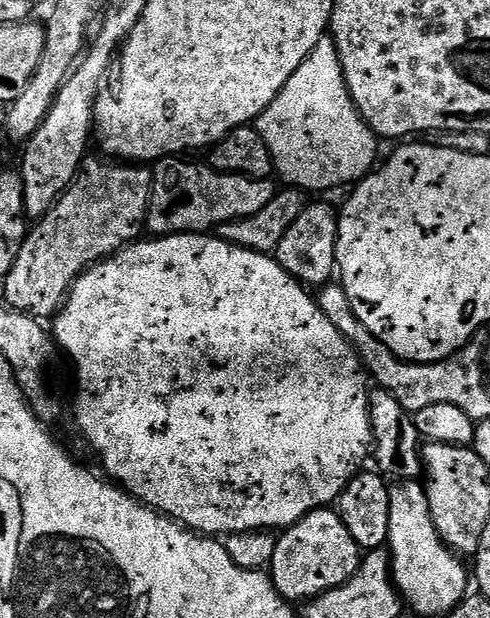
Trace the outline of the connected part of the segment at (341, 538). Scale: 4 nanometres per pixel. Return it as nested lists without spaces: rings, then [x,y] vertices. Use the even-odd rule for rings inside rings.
[[[328,506],[318,508],[309,514],[305,514],[301,519],[286,529],[277,539],[277,550],[273,554],[269,565],[269,575],[275,584],[275,589],[283,595],[288,602],[306,602],[315,596],[325,594],[353,578],[353,574],[359,571],[361,563],[361,549],[353,534],[345,526],[343,517],[339,515],[334,507]]]

